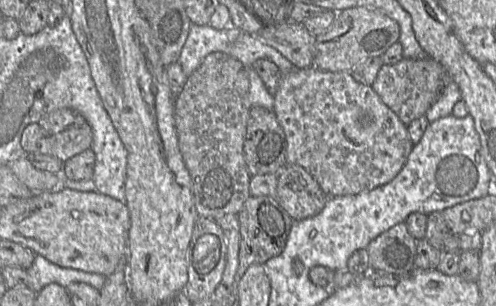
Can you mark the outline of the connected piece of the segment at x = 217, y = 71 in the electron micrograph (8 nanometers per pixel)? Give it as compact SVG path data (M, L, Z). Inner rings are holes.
M222 52L205 57L198 68L191 73L183 89L176 94L174 119L178 143L186 168L189 171L198 215L216 219L226 214L238 214L250 197L250 178L244 157L244 139L251 108L249 100L248 68L239 60Z

